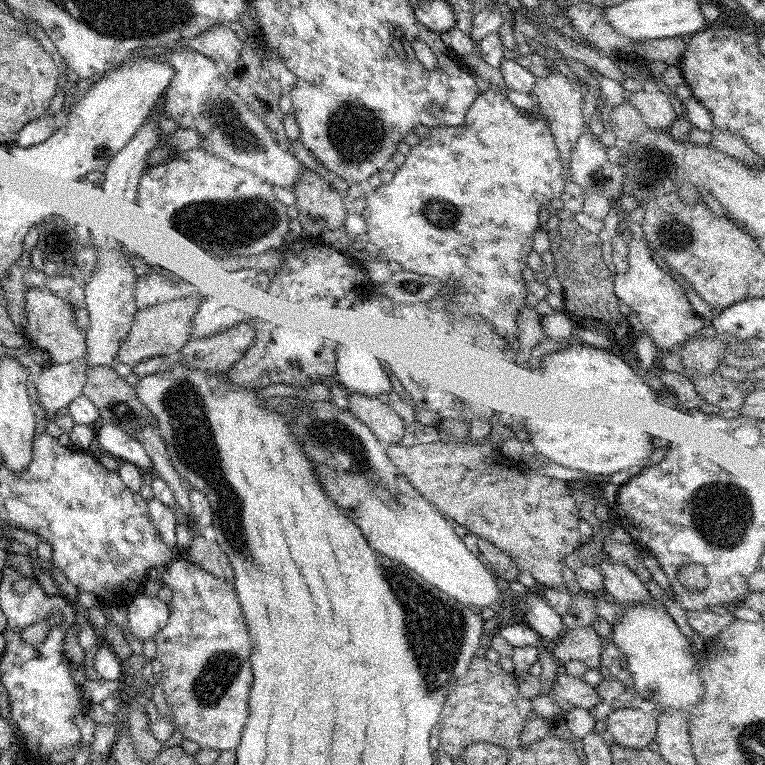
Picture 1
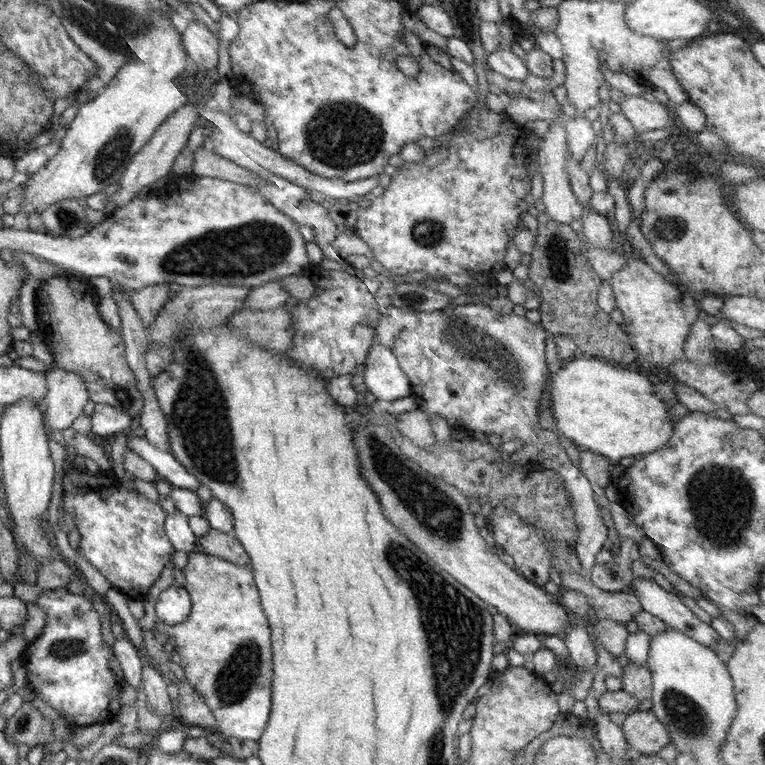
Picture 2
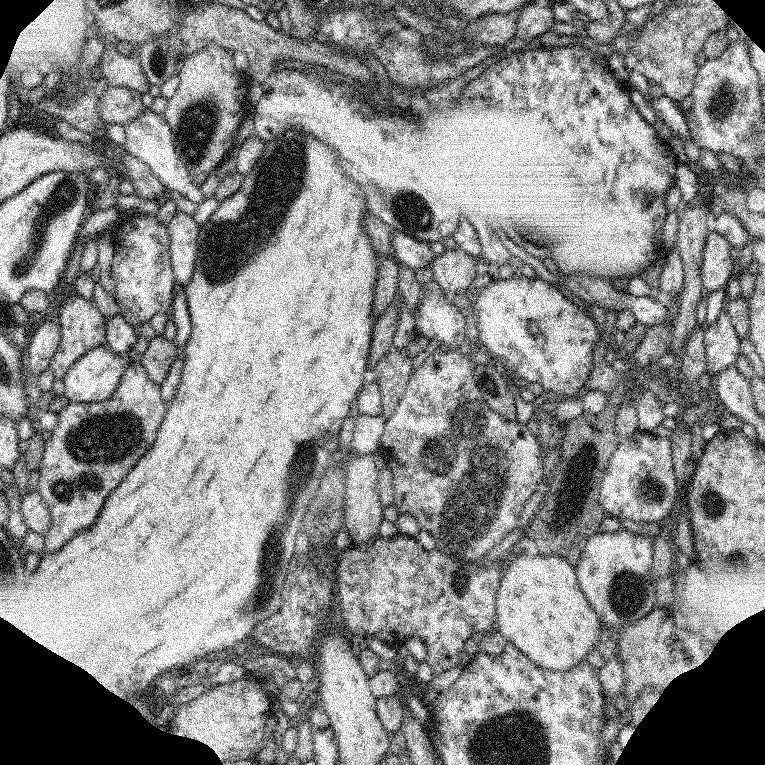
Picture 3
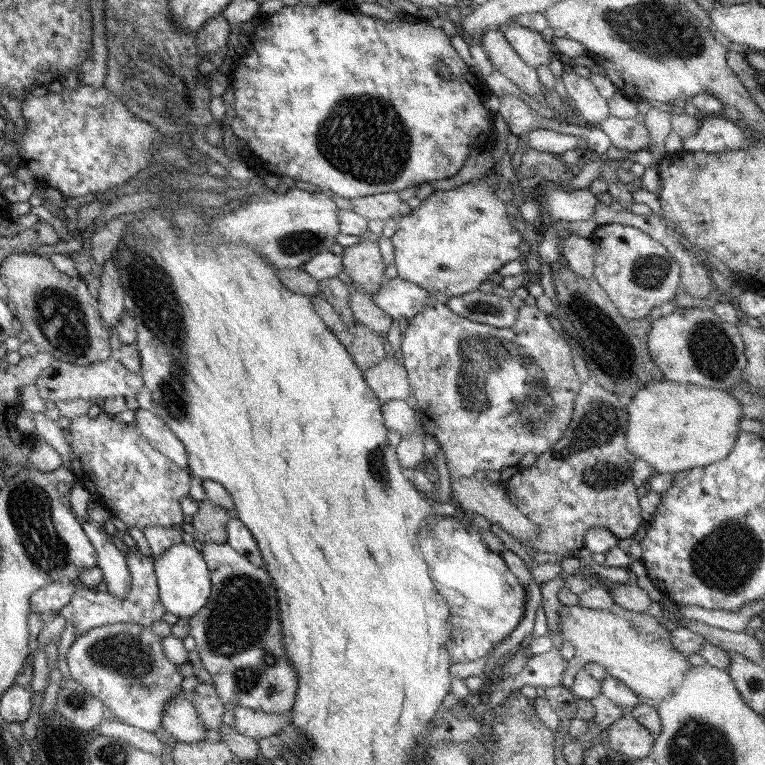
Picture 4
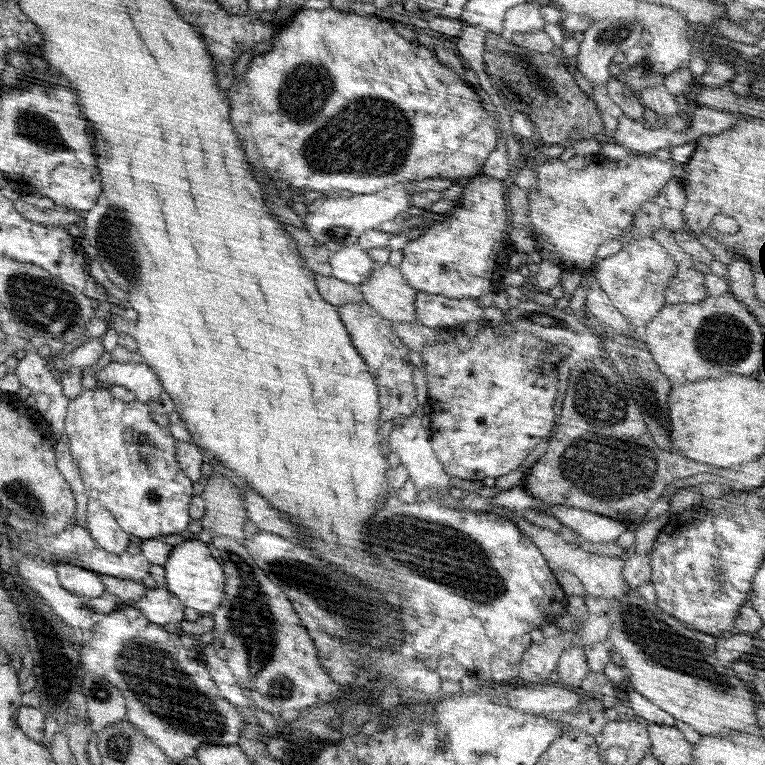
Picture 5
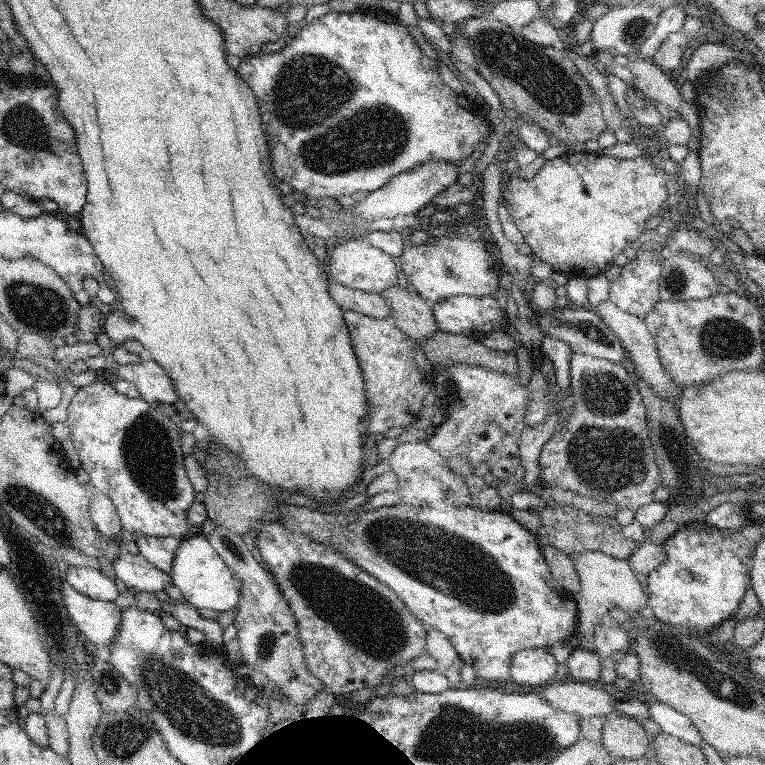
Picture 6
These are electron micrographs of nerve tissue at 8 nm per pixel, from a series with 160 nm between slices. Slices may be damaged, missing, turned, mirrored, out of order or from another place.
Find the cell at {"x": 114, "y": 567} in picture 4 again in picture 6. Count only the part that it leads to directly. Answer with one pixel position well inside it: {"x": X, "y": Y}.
{"x": 106, "y": 519}

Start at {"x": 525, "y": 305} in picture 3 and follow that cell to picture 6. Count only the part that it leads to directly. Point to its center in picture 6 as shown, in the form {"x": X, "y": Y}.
{"x": 447, "y": 267}

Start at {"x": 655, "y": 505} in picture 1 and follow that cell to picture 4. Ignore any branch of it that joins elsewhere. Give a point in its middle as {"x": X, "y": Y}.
{"x": 725, "y": 535}

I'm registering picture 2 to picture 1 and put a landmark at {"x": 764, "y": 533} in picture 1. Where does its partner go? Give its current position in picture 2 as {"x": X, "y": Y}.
{"x": 759, "y": 512}

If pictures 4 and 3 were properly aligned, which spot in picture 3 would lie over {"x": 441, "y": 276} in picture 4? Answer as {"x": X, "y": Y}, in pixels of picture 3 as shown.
{"x": 500, "y": 350}

